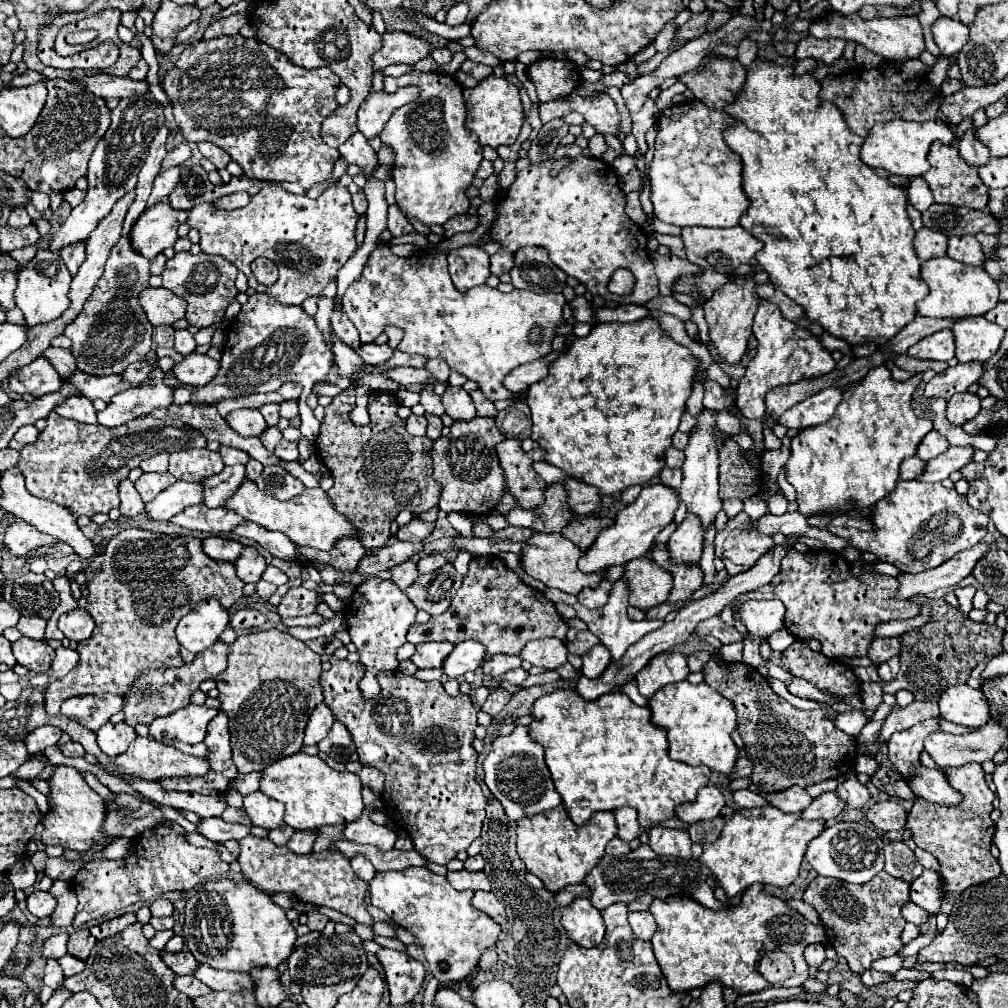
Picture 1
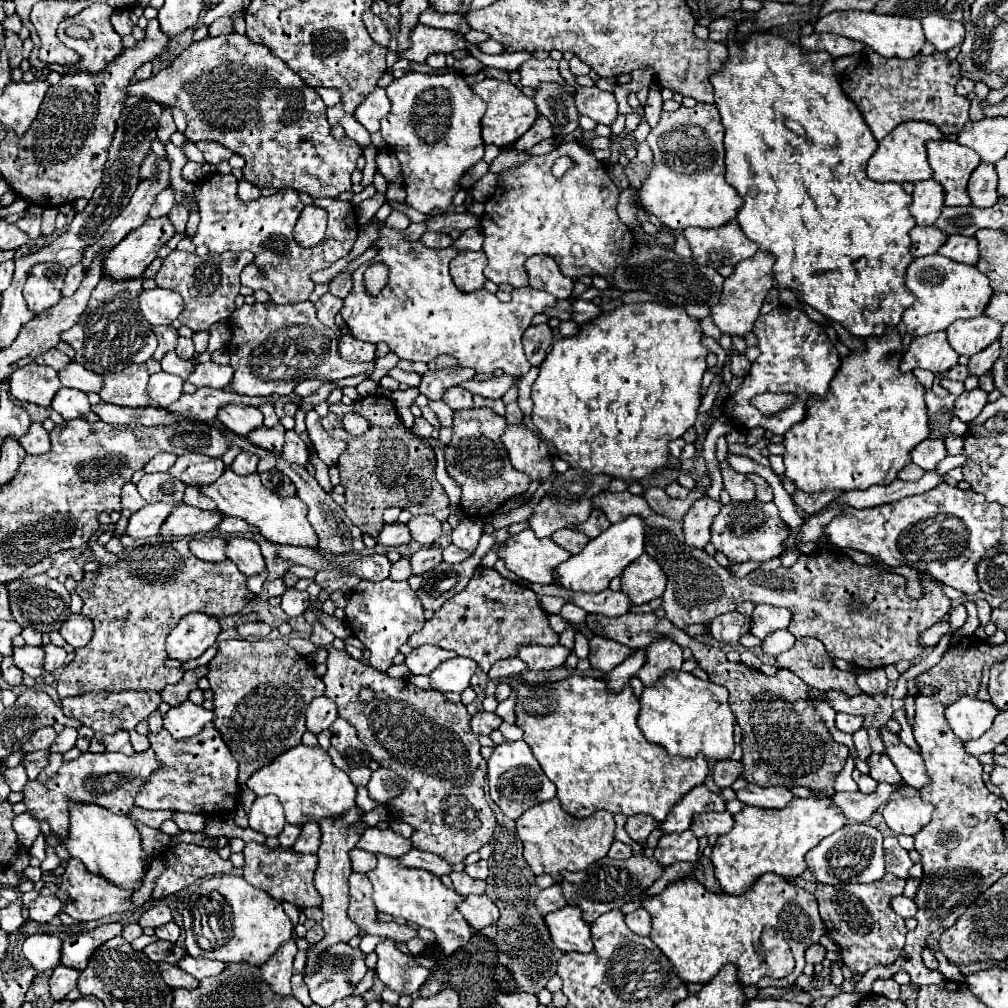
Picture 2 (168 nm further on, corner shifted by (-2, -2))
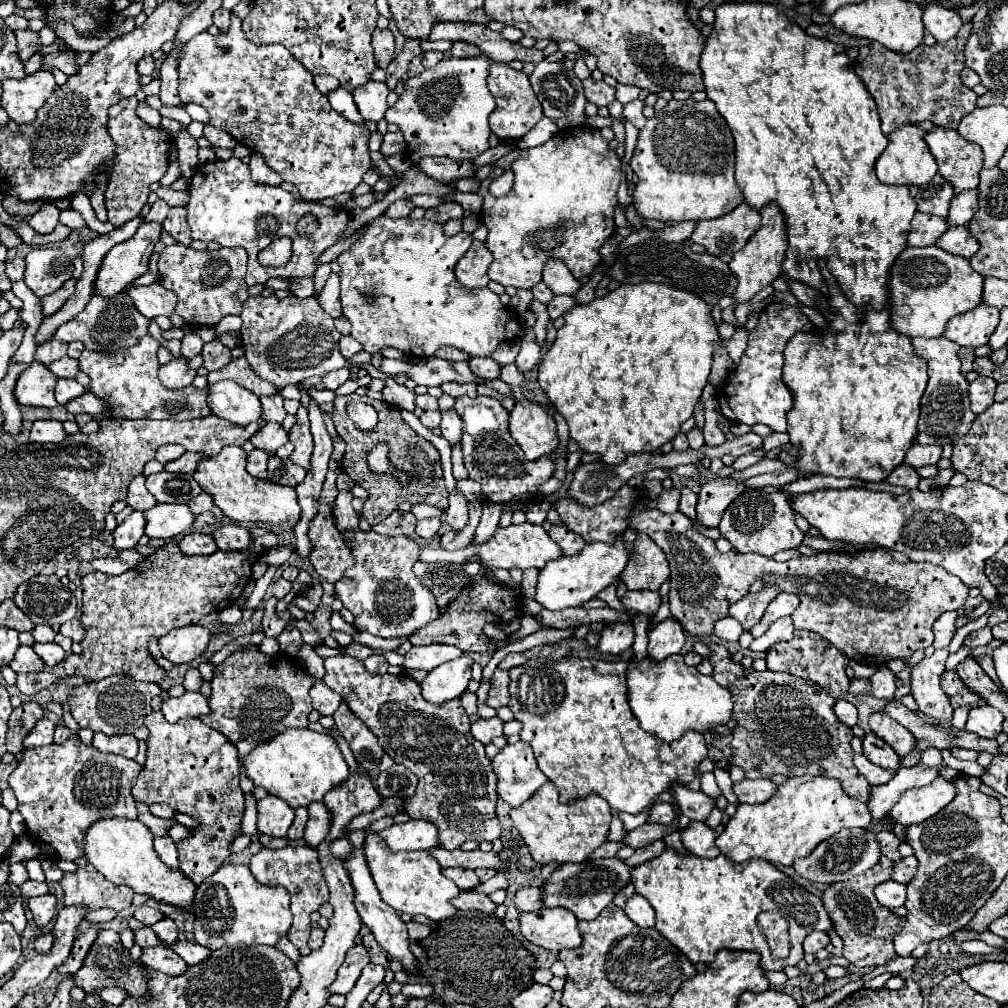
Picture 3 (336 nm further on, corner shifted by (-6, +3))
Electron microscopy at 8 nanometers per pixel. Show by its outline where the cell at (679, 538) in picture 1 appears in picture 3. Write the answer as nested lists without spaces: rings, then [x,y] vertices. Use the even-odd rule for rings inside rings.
[[[709,479],[701,485],[697,501],[697,521],[705,527],[717,527],[725,509],[745,491],[737,479]]]

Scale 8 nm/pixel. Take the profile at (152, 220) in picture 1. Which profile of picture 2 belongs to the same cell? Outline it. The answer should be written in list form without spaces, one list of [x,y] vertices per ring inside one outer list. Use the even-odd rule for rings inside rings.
[[[167,216],[145,220],[143,228],[131,230],[115,248],[111,248],[103,264],[103,274],[115,280],[139,278],[173,234],[175,226]]]

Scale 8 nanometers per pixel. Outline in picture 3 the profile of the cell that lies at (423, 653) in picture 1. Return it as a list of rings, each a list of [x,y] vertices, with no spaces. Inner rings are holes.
[[[425,645],[425,647],[411,647],[405,653],[405,667],[407,669],[423,669],[423,671],[431,671],[441,663],[447,663],[451,659],[459,659],[463,655],[463,651],[459,651],[459,647],[451,647],[451,645]]]

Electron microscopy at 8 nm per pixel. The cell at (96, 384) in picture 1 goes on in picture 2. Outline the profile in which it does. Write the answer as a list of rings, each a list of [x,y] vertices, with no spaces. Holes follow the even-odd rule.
[[[71,362],[67,368],[63,368],[59,372],[59,378],[61,378],[63,386],[81,390],[85,394],[89,394],[89,392],[101,392],[101,388],[103,388],[103,376],[85,370],[77,362]]]

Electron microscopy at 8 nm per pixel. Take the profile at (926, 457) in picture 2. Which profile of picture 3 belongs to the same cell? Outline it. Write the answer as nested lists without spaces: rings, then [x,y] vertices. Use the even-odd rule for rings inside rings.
[[[911,445],[911,449],[907,451],[905,463],[909,467],[927,467],[927,465],[935,465],[941,459],[941,447],[939,445]]]

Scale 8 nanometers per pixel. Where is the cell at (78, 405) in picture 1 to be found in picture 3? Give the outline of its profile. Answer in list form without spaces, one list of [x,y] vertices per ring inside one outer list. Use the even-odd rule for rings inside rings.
[[[59,379],[57,387],[55,387],[55,397],[59,405],[65,405],[67,401],[79,397],[85,393],[85,387],[79,385],[75,379]]]

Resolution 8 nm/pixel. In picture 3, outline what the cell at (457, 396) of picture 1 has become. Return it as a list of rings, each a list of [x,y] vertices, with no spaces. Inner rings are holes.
[[[443,383],[443,393],[451,395],[451,397],[463,397],[463,395],[469,395],[469,397],[477,397],[477,385],[473,383]]]

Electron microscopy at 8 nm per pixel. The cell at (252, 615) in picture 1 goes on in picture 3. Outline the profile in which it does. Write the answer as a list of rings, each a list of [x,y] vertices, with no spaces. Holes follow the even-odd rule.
[[[265,613],[263,617],[263,631],[267,637],[277,637],[283,629],[285,629],[285,621],[281,617],[277,617],[275,613]]]

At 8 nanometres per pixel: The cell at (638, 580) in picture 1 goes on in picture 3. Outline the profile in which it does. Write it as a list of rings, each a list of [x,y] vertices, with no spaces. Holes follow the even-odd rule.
[[[643,533],[637,535],[631,559],[623,569],[621,581],[627,589],[659,589],[669,579],[669,563],[655,541]]]

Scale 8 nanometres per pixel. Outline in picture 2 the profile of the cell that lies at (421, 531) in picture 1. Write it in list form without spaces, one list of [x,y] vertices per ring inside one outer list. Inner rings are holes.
[[[395,522],[395,524],[383,526],[383,532],[379,534],[377,542],[383,544],[383,546],[403,546],[403,544],[413,542],[413,536],[411,536],[411,530],[405,524]]]

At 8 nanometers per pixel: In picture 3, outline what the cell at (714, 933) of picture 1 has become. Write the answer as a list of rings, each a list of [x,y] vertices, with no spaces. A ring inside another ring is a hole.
[[[667,847],[663,855],[649,859],[647,863],[635,867],[631,873],[631,881],[635,885],[635,891],[643,895],[651,907],[657,913],[657,925],[655,929],[667,937],[681,953],[689,957],[691,963],[711,963],[715,959],[715,953],[719,949],[743,949],[743,951],[757,951],[761,955],[761,967],[765,971],[783,971],[789,965],[797,965],[803,959],[803,939],[811,931],[831,931],[833,923],[827,917],[823,903],[819,897],[811,895],[805,887],[795,883],[791,877],[781,873],[777,867],[773,867],[767,861],[761,859],[747,859],[747,863],[731,863],[725,855],[719,855],[715,859],[703,859],[695,857],[691,853],[681,855]],[[761,911],[777,911],[785,915],[789,923],[789,937],[791,937],[791,951],[783,959],[773,959],[769,945],[761,931],[757,929],[757,915]]]

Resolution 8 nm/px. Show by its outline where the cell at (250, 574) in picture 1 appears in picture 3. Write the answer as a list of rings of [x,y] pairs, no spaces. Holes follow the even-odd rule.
[[[221,525],[211,535],[213,535],[217,547],[223,551],[239,551],[239,549],[247,549],[251,545],[249,531],[239,525]]]

